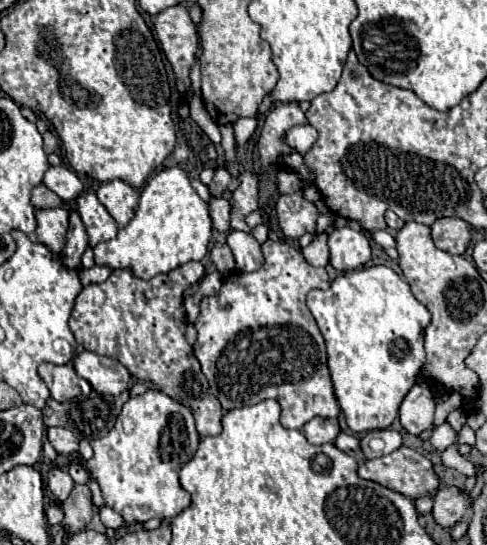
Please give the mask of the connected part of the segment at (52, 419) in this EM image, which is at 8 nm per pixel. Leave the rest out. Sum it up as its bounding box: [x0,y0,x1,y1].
[42,392,130,440]

